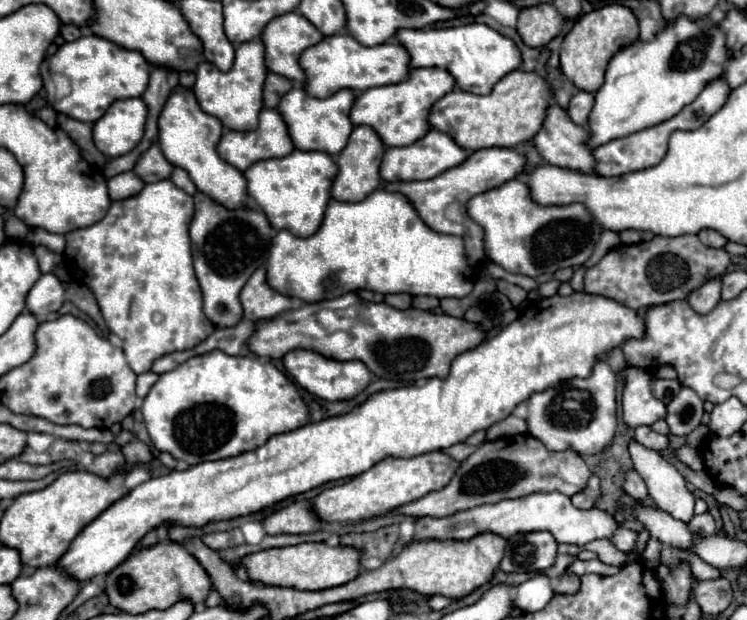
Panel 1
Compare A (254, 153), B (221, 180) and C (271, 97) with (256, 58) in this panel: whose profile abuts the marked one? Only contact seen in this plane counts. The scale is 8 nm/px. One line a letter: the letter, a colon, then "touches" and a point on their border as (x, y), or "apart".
A: touches (247, 130)
B: touches (206, 111)
C: touches (262, 89)

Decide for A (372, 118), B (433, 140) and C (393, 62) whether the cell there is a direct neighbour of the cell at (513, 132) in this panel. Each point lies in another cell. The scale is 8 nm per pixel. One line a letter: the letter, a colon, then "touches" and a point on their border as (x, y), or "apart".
A: touches (434, 103)
B: touches (450, 137)
C: apart

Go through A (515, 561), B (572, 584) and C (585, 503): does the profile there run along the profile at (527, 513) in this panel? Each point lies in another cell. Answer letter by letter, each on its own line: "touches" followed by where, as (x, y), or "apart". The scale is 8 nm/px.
A: touches (535, 531)
B: apart
C: touches (578, 507)

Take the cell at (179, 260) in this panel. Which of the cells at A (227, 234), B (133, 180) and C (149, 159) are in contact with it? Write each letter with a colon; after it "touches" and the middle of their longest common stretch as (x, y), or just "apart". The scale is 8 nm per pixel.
A: touches (193, 265)
B: touches (130, 196)
C: touches (156, 181)

